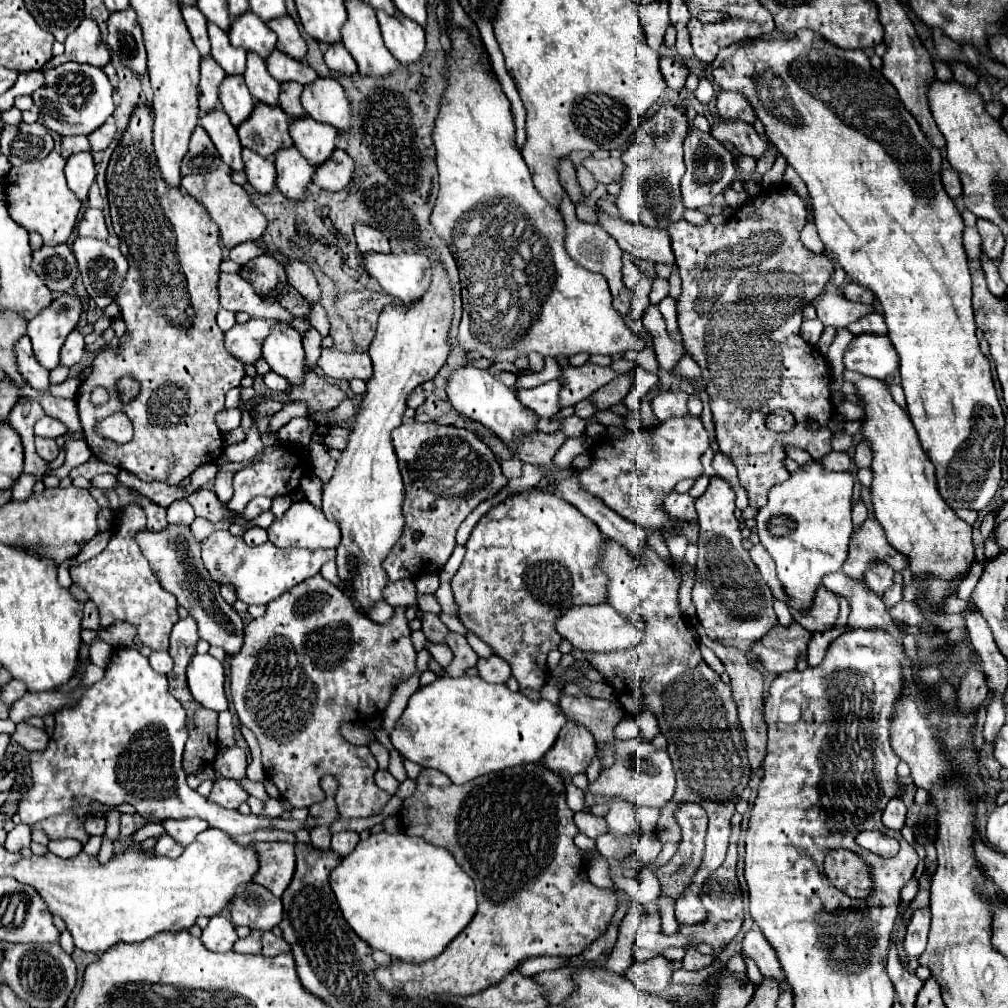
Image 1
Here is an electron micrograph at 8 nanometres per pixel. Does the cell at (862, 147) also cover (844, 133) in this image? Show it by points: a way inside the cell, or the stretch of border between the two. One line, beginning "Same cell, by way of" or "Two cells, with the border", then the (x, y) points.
Same cell, by way of (855, 137)

